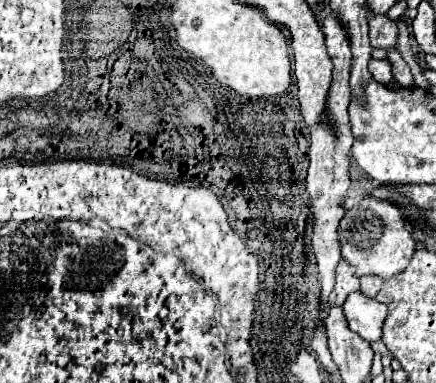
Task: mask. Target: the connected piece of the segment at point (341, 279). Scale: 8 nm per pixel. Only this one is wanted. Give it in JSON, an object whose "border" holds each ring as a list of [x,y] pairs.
{"border":[[[340,262],[336,266],[336,284],[334,284],[334,290],[330,294],[328,304],[342,306],[344,300],[348,298],[348,294],[354,292],[354,290],[358,290],[358,288],[360,288],[360,280],[354,276],[352,266],[348,262]]]}

